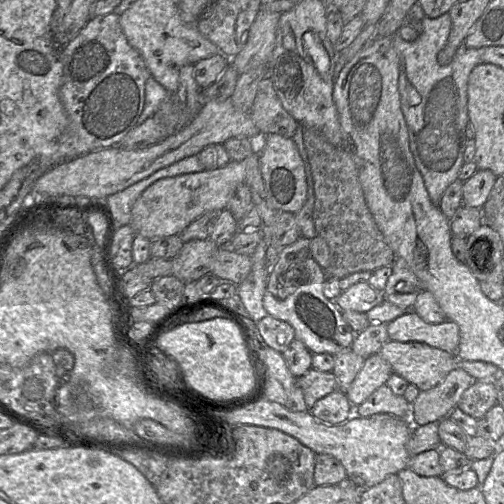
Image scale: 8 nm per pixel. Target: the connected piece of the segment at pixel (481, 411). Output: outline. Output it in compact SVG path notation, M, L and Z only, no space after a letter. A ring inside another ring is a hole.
M476 380L462 394L457 403L457 408L479 420L496 404L497 391L494 384Z

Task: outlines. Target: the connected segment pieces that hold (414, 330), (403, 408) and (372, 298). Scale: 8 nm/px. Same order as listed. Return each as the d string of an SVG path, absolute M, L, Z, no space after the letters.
M413 310L387 323L387 332L391 341L424 343L455 354L460 340L459 327L455 322L427 323Z
M385 384L376 389L363 403L354 408L354 415L366 418L378 413L391 414L410 421L411 405Z
M359 282L342 291L335 303L341 311L366 313L384 300L383 291L376 290L368 282Z

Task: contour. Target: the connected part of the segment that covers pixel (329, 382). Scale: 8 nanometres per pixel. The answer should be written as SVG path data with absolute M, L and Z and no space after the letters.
M313 368L297 379L297 385L303 392L309 411L319 399L338 389L338 381L332 371L323 372Z

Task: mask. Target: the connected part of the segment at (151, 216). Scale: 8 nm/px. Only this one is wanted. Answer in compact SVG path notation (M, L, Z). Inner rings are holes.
M246 159L230 161L225 167L163 178L149 186L136 200L131 211L130 225L149 240L181 235L198 217L208 212L220 212L237 187L246 181Z

